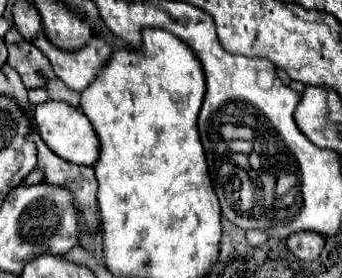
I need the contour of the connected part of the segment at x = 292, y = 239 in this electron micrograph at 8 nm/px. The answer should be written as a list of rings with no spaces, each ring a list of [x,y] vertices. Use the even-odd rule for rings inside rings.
[[[295,232],[295,234],[289,234],[287,236],[287,248],[299,258],[299,260],[305,260],[305,262],[311,262],[315,258],[319,258],[321,250],[323,250],[323,236],[317,234],[317,232]]]

